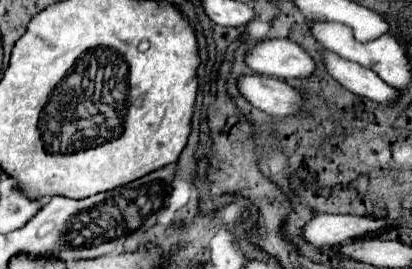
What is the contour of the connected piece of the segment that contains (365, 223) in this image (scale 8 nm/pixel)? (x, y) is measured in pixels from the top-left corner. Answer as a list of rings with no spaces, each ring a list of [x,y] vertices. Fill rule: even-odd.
[[[315,214],[303,226],[303,240],[311,246],[323,248],[333,244],[345,244],[355,238],[363,238],[377,230],[387,230],[389,224],[371,216],[341,216],[341,214]]]

